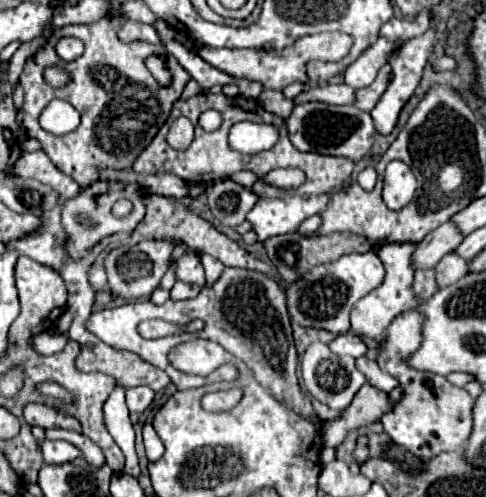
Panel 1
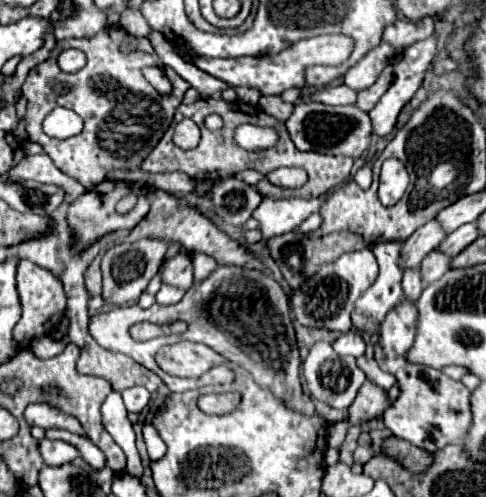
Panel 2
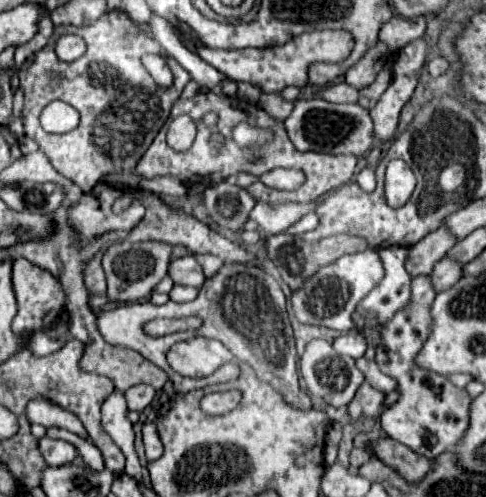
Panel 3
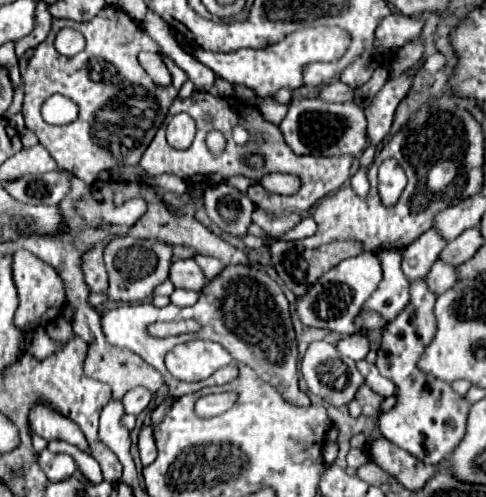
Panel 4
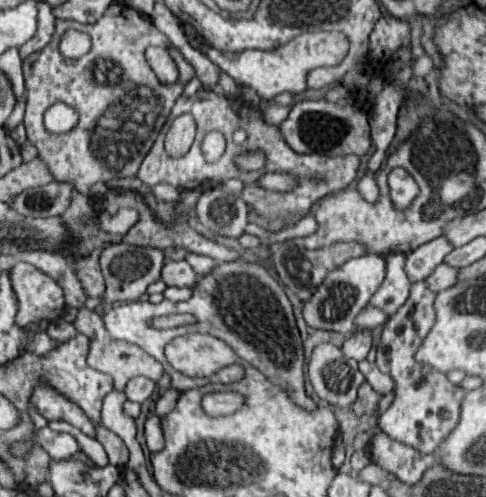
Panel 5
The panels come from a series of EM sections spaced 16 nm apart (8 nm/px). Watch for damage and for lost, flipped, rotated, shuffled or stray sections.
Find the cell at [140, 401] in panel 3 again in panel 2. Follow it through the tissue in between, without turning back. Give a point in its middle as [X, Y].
[135, 399]

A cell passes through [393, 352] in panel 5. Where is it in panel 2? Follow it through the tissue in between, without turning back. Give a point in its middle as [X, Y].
[434, 410]

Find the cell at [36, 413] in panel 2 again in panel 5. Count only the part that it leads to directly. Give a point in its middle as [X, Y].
[50, 405]

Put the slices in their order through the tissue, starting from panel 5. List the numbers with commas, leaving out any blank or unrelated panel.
5, 4, 3, 2, 1

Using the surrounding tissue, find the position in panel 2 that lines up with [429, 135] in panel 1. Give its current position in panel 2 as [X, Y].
[426, 134]

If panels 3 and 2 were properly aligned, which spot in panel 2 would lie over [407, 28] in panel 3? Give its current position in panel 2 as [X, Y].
[412, 31]

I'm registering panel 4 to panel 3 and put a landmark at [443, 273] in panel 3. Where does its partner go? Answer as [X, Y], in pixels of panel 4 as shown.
[440, 274]

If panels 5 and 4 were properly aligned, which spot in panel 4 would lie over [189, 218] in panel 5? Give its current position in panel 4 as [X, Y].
[197, 213]

